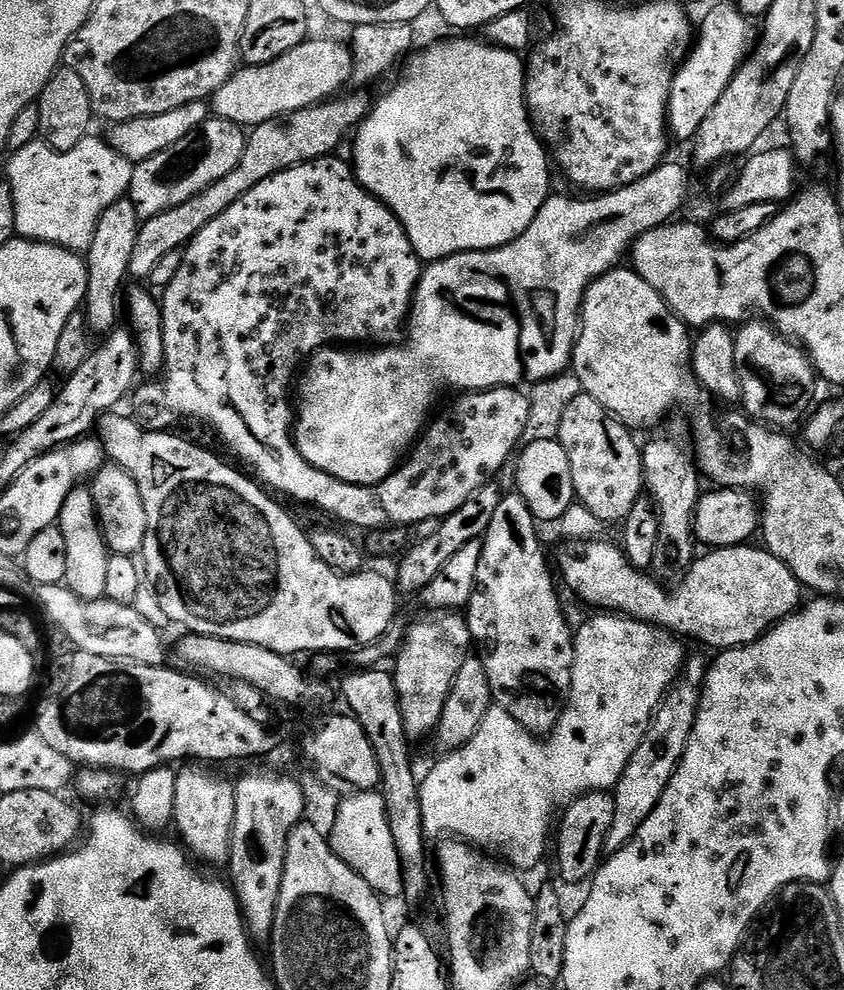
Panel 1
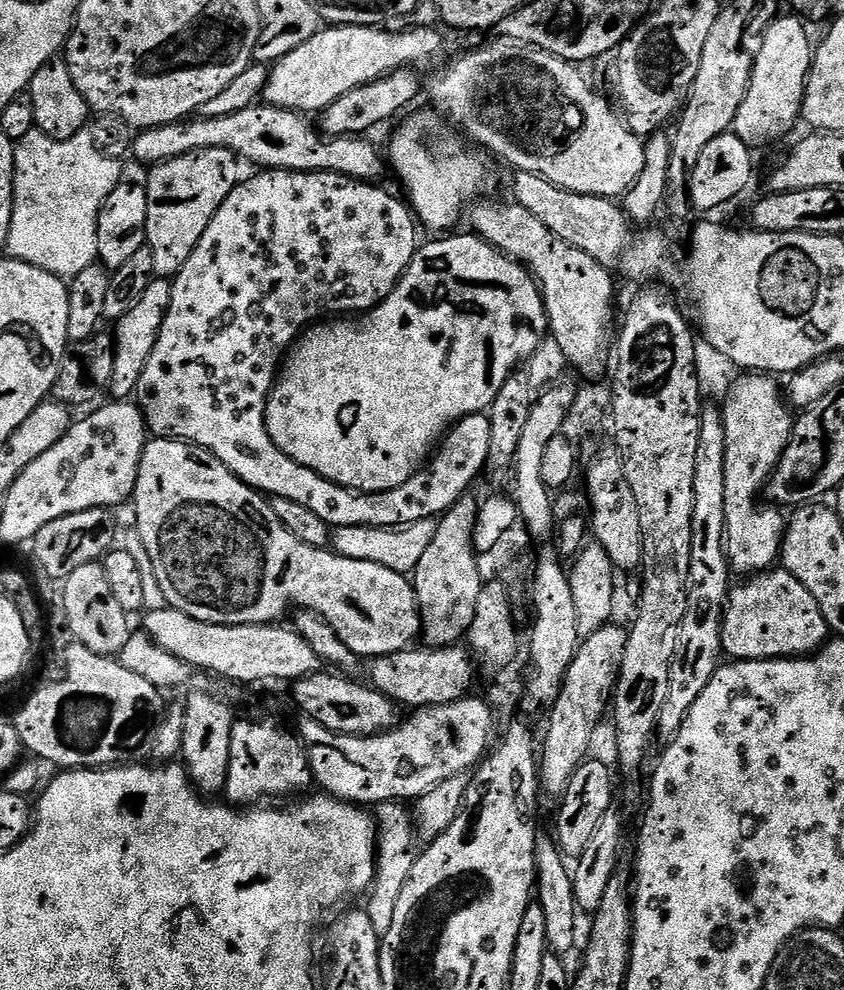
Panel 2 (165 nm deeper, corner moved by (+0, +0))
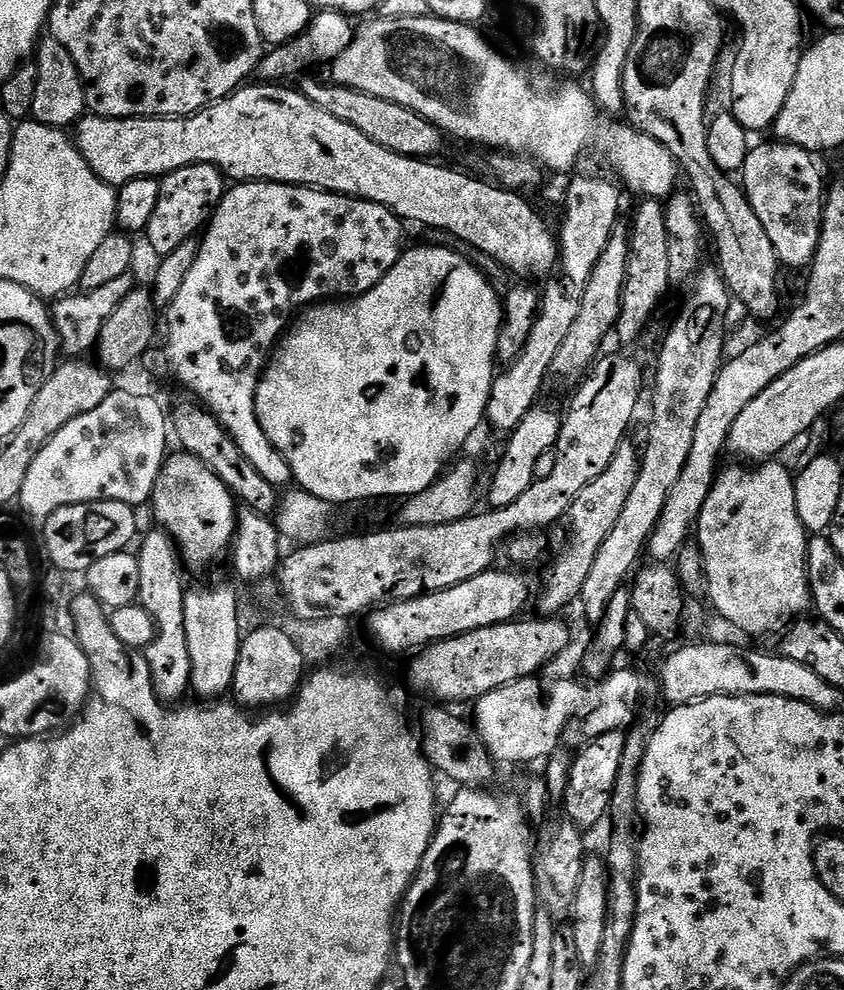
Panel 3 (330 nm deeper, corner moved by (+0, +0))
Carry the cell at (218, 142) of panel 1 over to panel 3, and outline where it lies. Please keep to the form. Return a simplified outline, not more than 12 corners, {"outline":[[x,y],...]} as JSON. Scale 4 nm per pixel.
{"outline":[[191,164],[160,180],[146,229],[161,257],[212,219],[224,173]]}

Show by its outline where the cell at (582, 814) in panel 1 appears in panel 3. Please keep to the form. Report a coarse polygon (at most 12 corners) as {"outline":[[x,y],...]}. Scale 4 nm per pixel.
{"outline":[[625,733],[587,741],[562,803],[581,830],[609,815]]}

